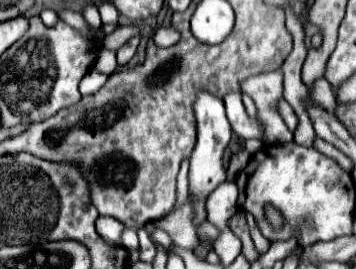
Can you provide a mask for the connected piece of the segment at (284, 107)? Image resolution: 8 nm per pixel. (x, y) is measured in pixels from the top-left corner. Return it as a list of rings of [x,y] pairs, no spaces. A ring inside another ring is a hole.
[[[282,99],[282,101],[280,101],[280,105],[278,105],[278,111],[282,113],[282,117],[284,117],[284,121],[286,121],[288,129],[295,131],[296,127],[298,127],[298,117],[296,117],[294,109],[292,109],[292,107]]]

